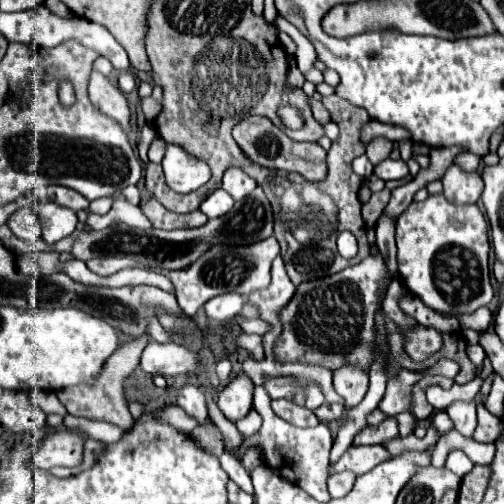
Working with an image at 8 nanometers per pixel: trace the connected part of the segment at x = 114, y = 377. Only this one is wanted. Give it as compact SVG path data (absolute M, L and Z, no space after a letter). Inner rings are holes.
M142 334L140 338L136 338L132 342L126 342L120 350L116 350L112 360L108 360L104 364L104 370L102 370L100 378L96 380L96 386L84 386L84 388L78 386L78 388L66 388L64 392L58 392L58 398L66 406L68 414L84 416L84 418L96 418L96 420L106 420L110 424L120 426L122 430L132 428L134 418L132 418L132 414L128 410L128 402L124 398L124 380L136 370L140 354L142 354L142 348L148 344L148 340L150 340L150 336Z

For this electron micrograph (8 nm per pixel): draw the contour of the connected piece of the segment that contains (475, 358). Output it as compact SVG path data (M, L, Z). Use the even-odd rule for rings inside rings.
M480 344L467 345L466 354L476 364L476 367L481 367L486 357L486 353Z

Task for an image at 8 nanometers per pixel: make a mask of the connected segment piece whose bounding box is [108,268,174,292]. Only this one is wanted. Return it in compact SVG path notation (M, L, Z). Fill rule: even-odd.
M126 268L124 272L118 272L114 276L108 278L110 286L140 286L140 284L148 284L148 286L156 286L162 288L166 292L174 292L172 284L166 276L162 276L160 272L154 270L146 270L146 268Z

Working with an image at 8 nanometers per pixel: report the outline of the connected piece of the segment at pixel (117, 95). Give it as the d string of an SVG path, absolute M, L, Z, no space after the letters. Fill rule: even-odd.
M92 70L90 74L90 82L88 82L88 94L92 104L112 116L114 120L120 122L120 126L124 128L124 132L130 130L130 108L128 102L124 98L124 94L120 92L118 86L112 84L110 78L106 78L104 74L100 74L98 70Z

